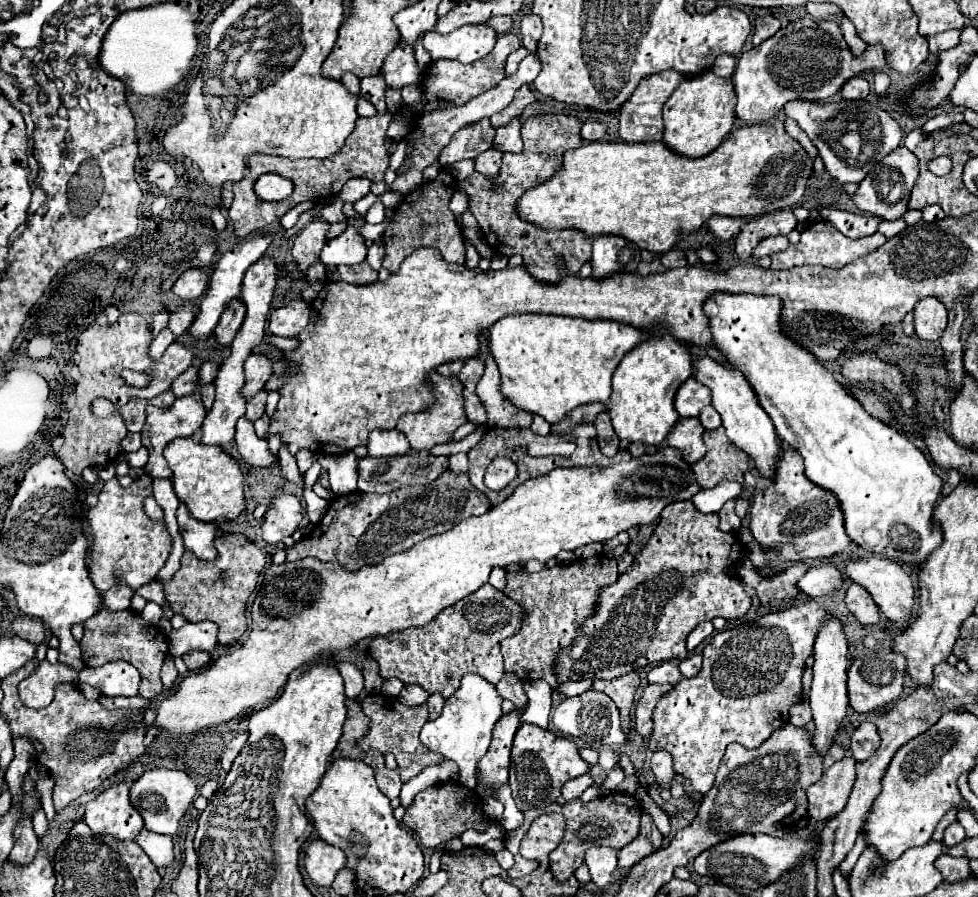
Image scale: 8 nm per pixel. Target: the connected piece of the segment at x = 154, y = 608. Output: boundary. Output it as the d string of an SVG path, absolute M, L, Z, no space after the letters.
M147 602L147 604L145 604L145 608L143 608L139 614L141 614L141 618L143 618L145 622L149 622L149 624L157 626L157 624L159 624L159 620L161 620L163 610L161 610L161 606L159 606L159 604L155 604L155 602Z

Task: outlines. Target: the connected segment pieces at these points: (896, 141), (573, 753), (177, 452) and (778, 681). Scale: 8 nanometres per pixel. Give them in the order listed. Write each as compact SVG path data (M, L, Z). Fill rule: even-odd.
M793 100L793 104L785 104L785 116L793 118L805 134L811 138L815 148L819 150L819 156L823 158L825 170L839 182L839 184L849 184L855 182L859 184L889 152L893 152L901 144L901 128L899 124L881 108L873 106L867 100L843 100L843 102L809 102L809 100ZM879 124L879 136L877 140L873 138L875 134L869 134L867 130L875 128ZM851 132L859 134L859 154L851 154L849 146L843 142L845 136Z
M521 724L517 730L511 750L509 786L513 800L523 812L529 808L539 808L539 804L553 804L561 796L561 788L567 780L573 780L587 772L591 772L591 766L579 758L575 742L563 736L555 736L553 732L543 730L535 724Z
M179 438L165 448L165 460L173 470L173 490L177 498L187 504L195 520L235 520L245 510L243 474L235 460L227 456L219 446L207 446L203 442L195 442L193 438Z
M807 600L795 608L765 614L753 622L717 632L703 648L703 668L695 678L683 678L677 682L655 706L653 712L653 736L647 744L653 752L665 750L673 758L675 774L691 782L699 794L707 794L713 788L717 766L725 754L727 744L739 742L745 748L761 746L777 728L789 722L789 708L803 700L801 676L807 656L813 654L813 640L817 628L825 618L825 608L813 600Z

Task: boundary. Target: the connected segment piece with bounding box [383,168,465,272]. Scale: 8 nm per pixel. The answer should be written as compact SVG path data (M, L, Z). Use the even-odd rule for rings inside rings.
M441 168L439 176L433 182L423 182L421 188L413 190L403 198L403 202L395 208L393 222L383 232L383 246L385 246L385 260L383 268L389 272L397 272L401 262L417 248L427 246L441 252L445 262L463 264L465 262L465 244L459 238L459 228L455 222L453 212L449 210L449 200L457 188L457 182L451 172Z

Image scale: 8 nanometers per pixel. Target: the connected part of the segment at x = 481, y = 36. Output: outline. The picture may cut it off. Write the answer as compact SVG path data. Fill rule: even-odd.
M469 24L461 26L449 34L427 32L423 38L425 50L433 60L449 58L459 62L475 62L487 56L497 42L497 32L487 24Z

